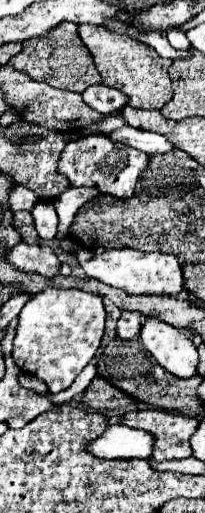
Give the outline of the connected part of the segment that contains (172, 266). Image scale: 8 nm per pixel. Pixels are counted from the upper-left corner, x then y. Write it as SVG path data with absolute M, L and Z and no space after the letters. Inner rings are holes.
M76 247L76 259L88 277L94 277L112 287L126 289L132 295L178 295L184 289L182 267L174 255L142 253L132 249L108 249L100 255L88 255L88 249Z

